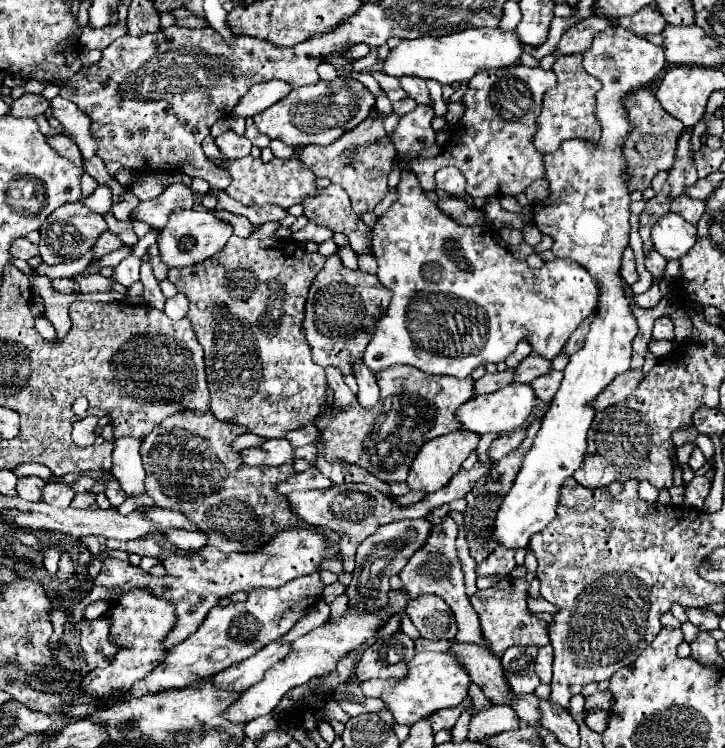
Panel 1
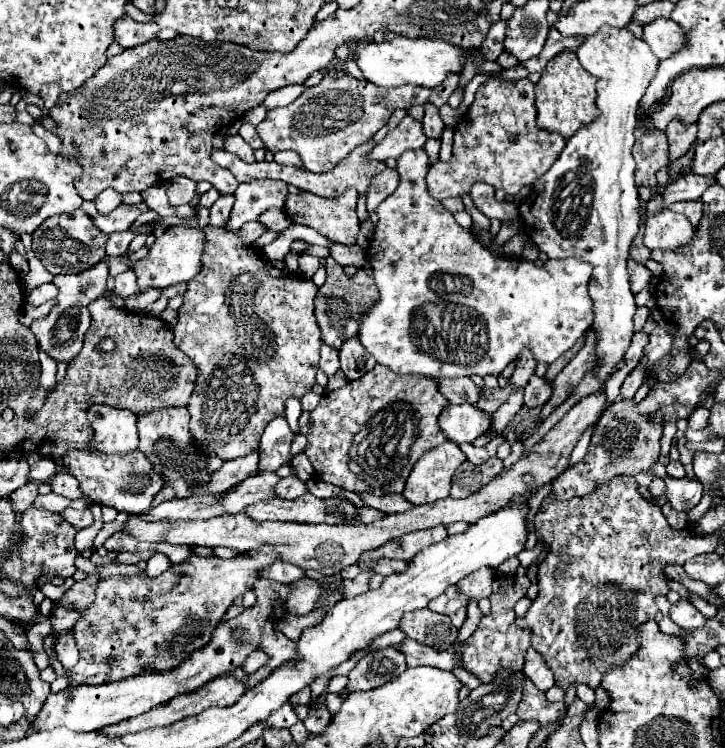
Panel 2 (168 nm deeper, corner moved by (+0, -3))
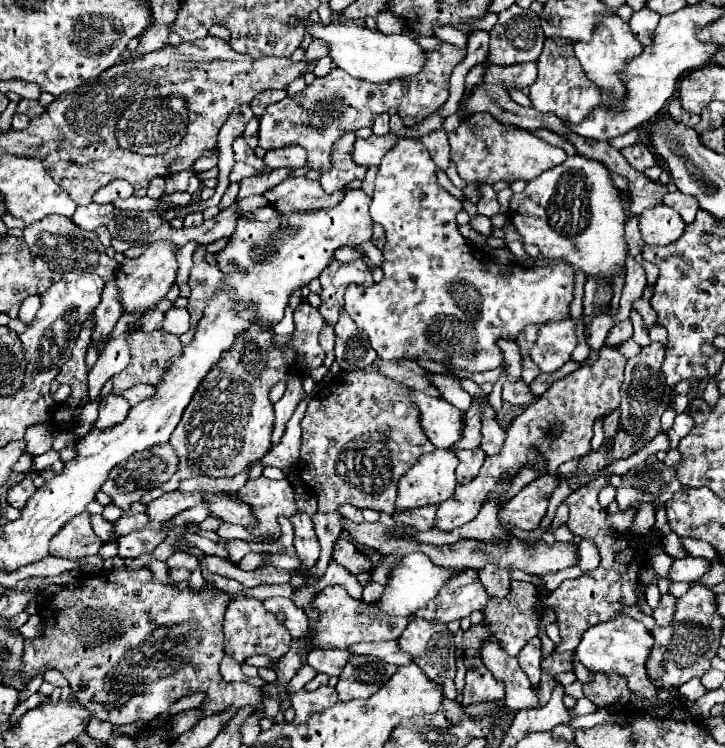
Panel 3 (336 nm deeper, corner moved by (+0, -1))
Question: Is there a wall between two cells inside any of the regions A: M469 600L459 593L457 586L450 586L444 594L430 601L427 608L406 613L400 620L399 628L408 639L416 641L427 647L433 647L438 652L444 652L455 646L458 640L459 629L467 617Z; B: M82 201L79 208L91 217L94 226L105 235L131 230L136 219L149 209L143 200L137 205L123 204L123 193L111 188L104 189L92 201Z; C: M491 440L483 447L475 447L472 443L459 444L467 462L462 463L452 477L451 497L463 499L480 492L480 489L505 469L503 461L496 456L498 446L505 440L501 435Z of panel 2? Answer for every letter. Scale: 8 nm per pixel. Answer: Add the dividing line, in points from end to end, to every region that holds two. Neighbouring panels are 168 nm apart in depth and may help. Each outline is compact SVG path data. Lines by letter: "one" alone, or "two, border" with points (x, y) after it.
A: two, border (427, 608), (446, 615), (458, 629)
B: two, border (93, 200), (97, 210), (104, 214), (122, 204)
C: two, border (495, 456), (479, 464), (467, 462)

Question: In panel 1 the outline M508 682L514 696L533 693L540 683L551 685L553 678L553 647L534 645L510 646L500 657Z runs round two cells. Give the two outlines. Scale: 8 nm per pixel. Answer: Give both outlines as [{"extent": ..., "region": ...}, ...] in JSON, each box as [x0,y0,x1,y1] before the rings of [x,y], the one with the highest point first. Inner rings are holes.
[{"extent":[534,644,553,685],"region":[[[551,644],[539,647],[535,658],[534,669],[537,678],[545,685],[551,685],[553,678],[553,647]]]},{"extent":[500,645,541,696],"region":[[[534,645],[510,646],[500,657],[505,681],[508,682],[514,696],[533,693],[534,689],[541,683],[534,669],[538,649],[539,647]]]}]

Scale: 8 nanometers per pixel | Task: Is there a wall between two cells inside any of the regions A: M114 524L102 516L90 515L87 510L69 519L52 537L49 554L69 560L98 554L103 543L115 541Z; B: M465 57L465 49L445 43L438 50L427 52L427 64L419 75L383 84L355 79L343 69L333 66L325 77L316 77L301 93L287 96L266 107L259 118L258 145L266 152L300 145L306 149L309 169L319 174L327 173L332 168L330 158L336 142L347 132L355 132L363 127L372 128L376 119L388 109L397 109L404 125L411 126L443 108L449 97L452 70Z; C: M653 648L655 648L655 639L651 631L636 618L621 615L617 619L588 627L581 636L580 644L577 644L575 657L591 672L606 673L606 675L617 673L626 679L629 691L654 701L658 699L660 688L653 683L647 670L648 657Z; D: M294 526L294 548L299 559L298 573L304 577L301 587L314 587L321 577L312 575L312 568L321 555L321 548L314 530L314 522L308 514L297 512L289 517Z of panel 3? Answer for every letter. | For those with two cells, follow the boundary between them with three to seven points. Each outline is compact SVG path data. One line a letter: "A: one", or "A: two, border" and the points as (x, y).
A: two, border (91, 515), (91, 529), (102, 543)
B: one
C: one
D: one

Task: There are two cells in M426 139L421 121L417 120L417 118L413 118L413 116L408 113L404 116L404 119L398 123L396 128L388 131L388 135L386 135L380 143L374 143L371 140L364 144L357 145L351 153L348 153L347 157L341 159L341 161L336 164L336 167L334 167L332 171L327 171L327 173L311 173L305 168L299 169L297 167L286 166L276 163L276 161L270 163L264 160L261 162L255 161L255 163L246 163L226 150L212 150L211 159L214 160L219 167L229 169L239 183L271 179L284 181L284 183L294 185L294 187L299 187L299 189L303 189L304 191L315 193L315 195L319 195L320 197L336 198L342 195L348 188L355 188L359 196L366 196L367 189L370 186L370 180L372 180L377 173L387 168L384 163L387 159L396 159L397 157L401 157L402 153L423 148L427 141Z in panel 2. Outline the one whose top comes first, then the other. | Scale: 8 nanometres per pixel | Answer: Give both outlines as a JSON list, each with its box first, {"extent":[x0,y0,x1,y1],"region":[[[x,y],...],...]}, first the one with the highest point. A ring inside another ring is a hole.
[{"extent":[367,113,426,162],"region":[[[408,113],[396,128],[388,131],[388,135],[380,143],[375,143],[373,149],[367,153],[367,158],[380,162],[396,159],[402,153],[423,148],[426,139],[421,121]]]},{"extent":[211,140,387,198],"region":[[[372,140],[357,145],[351,153],[348,153],[347,157],[344,157],[344,159],[341,159],[341,161],[336,164],[336,167],[334,167],[332,171],[327,171],[327,173],[322,174],[311,173],[305,168],[299,169],[297,167],[282,165],[276,163],[276,161],[270,163],[264,160],[261,162],[255,161],[255,163],[246,163],[226,150],[212,150],[211,159],[214,160],[219,167],[229,169],[239,183],[271,179],[284,181],[284,183],[294,185],[294,187],[299,187],[299,189],[303,189],[304,191],[315,193],[315,195],[319,195],[320,197],[336,198],[342,195],[348,188],[355,188],[359,196],[366,196],[367,189],[370,186],[370,180],[372,180],[377,173],[387,168],[384,162],[367,158],[367,153],[373,149],[374,145],[375,143]]]}]

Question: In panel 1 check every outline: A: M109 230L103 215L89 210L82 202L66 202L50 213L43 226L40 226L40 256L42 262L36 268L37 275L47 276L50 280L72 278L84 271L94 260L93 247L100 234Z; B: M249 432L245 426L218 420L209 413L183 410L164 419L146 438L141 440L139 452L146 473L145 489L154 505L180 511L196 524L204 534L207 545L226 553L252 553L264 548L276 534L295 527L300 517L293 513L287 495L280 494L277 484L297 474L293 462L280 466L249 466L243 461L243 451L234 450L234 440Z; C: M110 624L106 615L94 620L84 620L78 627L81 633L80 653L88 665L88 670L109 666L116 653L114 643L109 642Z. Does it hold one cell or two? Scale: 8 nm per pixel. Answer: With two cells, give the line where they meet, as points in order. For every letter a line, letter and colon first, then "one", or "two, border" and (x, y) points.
A: two, border (92, 249), (90, 248), (77, 258), (55, 264), (48, 264), (42, 261)
B: one
C: one

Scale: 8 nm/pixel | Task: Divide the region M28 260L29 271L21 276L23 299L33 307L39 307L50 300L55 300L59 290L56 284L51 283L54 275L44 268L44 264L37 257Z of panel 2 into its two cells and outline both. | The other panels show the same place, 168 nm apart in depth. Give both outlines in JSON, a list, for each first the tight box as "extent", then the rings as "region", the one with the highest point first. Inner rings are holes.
[{"extent":[21,257,54,299],"region":[[[30,257],[28,260],[29,271],[26,275],[21,276],[21,286],[23,286],[23,299],[27,298],[30,291],[36,289],[36,287],[42,285],[43,283],[52,282],[54,275],[49,273],[47,269],[44,268],[44,264],[37,259],[37,257]]]},{"extent":[25,282,59,307],"region":[[[51,282],[43,283],[42,285],[36,287],[36,289],[30,291],[30,294],[27,295],[25,302],[28,302],[29,305],[32,305],[33,307],[39,307],[39,305],[43,305],[43,303],[55,300],[58,293],[59,290],[56,287],[56,284]]]}]

